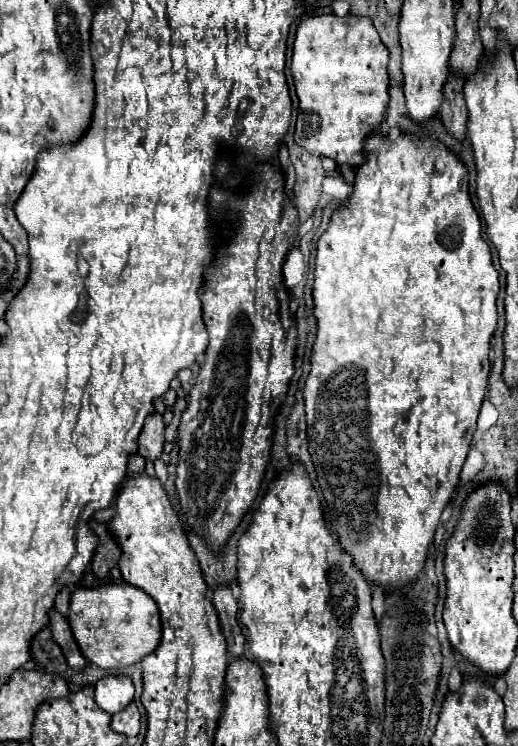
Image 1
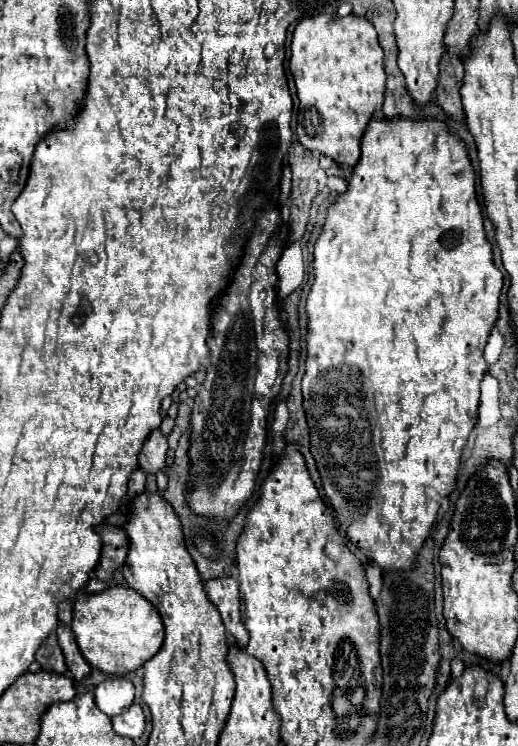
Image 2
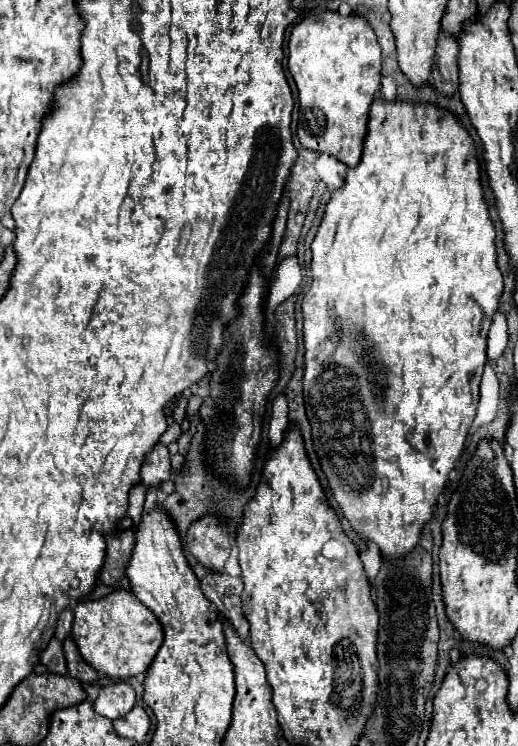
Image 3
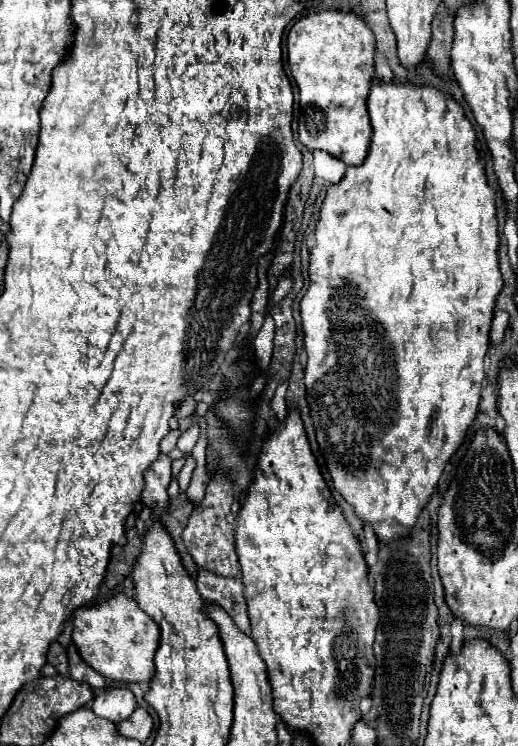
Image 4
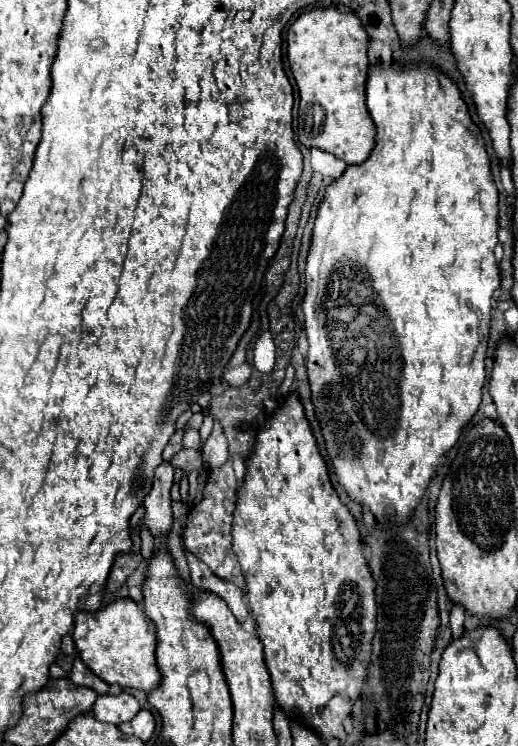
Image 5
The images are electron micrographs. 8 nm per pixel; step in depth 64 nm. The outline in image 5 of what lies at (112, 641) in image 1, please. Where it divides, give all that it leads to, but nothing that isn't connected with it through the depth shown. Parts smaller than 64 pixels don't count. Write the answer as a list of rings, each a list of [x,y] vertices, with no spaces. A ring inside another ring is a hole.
[[[118,598],[98,612],[76,612],[72,638],[84,664],[104,682],[118,684],[120,688],[140,688],[144,692],[158,686],[160,672],[154,660],[156,628],[132,598]]]

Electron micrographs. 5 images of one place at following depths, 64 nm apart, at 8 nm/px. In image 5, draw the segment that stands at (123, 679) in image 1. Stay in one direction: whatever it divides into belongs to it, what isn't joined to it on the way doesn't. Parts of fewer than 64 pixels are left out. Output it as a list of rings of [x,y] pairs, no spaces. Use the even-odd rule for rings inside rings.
[[[128,692],[102,694],[102,696],[98,696],[98,700],[92,706],[92,714],[100,722],[110,722],[116,726],[132,720],[132,716],[136,716],[138,710],[140,710],[138,700]]]

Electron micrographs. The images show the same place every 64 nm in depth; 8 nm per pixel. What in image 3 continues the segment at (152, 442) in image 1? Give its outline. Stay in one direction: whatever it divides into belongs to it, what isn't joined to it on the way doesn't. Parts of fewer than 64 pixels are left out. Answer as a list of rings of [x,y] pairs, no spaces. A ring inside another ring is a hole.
[[[158,442],[144,458],[142,470],[140,470],[140,478],[144,482],[144,486],[154,486],[158,488],[162,480],[170,478],[170,454],[166,444]]]

